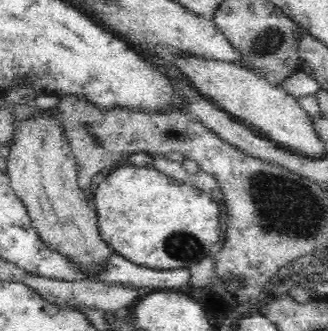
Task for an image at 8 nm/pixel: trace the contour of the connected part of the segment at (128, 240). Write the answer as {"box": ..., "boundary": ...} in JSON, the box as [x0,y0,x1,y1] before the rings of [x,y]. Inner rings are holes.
{"box":[94,167,220,270],"boundary":[[[120,167],[94,192],[98,229],[113,251],[141,266],[169,270],[189,268],[208,256],[220,239],[218,204],[191,183],[170,179],[154,167]]]}

